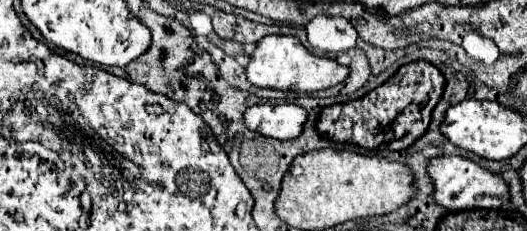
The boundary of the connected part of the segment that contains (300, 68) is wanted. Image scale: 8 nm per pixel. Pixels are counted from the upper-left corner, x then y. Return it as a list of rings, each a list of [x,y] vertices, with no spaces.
[[[293,35],[263,37],[257,43],[245,71],[247,71],[247,81],[257,87],[269,87],[269,89],[281,89],[281,91],[305,91],[305,93],[333,87],[349,75],[347,67],[335,63],[333,59],[317,57],[317,55],[309,53],[301,45],[301,41]]]

